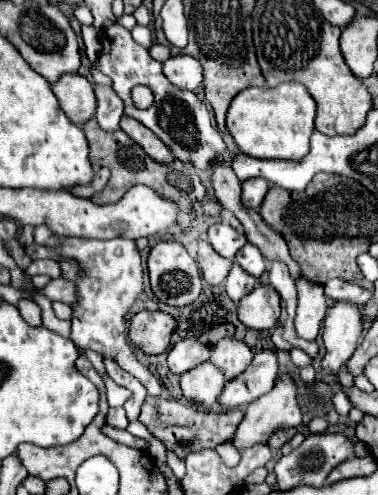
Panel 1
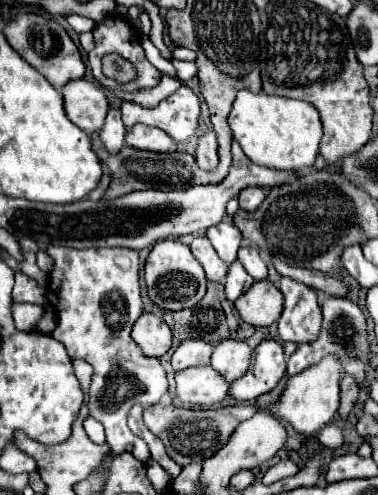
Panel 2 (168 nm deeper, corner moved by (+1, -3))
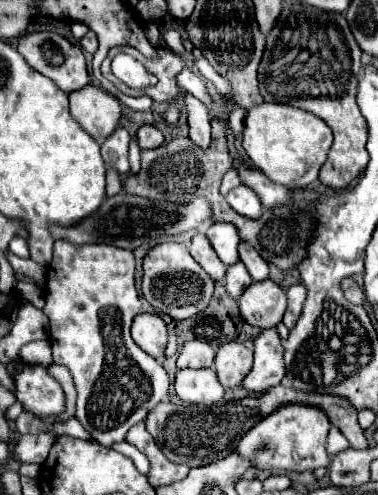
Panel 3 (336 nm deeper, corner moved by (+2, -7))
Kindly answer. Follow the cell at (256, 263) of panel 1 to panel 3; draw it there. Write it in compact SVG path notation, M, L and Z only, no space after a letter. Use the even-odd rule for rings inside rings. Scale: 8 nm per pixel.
M240 242L238 252L240 252L240 260L246 264L246 268L254 280L266 280L268 278L268 264L262 260L262 256L250 244Z

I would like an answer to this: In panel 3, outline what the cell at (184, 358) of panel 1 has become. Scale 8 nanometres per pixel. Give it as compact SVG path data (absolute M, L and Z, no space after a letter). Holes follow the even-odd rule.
M190 340L182 346L178 368L210 368L214 364L214 350L202 340Z

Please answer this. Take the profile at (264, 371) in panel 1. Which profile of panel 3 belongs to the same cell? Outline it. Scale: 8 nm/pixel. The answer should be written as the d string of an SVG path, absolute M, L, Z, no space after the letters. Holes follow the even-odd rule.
M276 328L262 330L254 338L254 366L244 378L242 386L250 392L264 392L278 386L286 374L284 370L284 348Z

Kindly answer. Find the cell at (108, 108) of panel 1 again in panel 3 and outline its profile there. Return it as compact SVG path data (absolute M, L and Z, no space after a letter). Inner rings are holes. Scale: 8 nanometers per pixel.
M122 126L116 128L116 132L106 138L106 142L102 142L102 158L104 158L104 162L118 168L120 174L130 172L128 144L130 144L130 134Z

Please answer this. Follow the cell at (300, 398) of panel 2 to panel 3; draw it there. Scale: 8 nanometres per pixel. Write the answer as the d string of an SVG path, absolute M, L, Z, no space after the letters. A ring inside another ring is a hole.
M290 404L260 424L256 424L238 444L236 452L254 464L256 470L270 470L278 474L286 472L314 472L320 466L328 466L330 458L326 454L326 436L330 430L330 420L320 408L308 408L302 404Z

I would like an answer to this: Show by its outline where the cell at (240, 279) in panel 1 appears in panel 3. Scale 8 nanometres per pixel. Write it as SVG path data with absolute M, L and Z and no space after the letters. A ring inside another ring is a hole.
M242 260L234 262L232 266L228 266L228 272L226 272L226 290L228 294L238 300L240 294L252 284L252 276L246 272L246 266L242 264Z

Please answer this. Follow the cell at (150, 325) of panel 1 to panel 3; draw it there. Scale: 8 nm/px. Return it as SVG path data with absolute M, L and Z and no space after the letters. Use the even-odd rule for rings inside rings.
M136 314L132 322L132 338L134 342L158 362L164 360L164 350L168 344L168 328L166 322L158 314Z

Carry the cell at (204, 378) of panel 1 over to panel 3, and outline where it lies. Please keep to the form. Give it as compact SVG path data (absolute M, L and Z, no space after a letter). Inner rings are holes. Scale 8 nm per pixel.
M212 368L178 370L174 380L176 396L188 404L218 404L224 398L224 386Z

